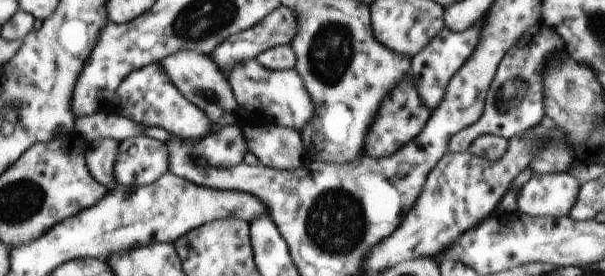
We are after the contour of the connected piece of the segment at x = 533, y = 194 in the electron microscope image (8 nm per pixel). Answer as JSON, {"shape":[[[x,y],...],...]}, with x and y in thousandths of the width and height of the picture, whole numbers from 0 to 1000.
{"shape":[[[901,627],[879,641],[855,696],[855,761],[864,779],[898,790],[939,786],[959,670],[945,630]]]}

